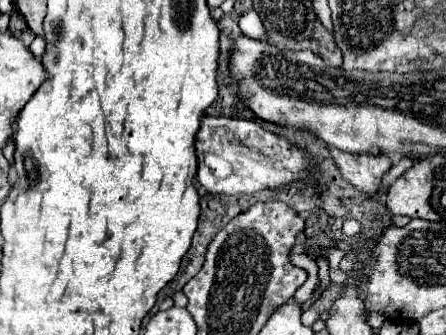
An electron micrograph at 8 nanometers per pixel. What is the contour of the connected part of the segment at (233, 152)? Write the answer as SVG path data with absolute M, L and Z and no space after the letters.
M204 116L196 134L198 182L210 194L254 194L264 188L304 178L308 156L286 138L276 136L244 118Z

